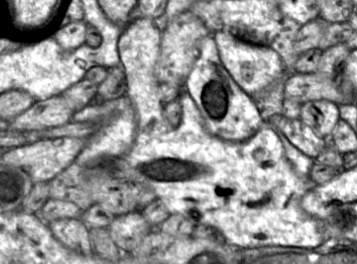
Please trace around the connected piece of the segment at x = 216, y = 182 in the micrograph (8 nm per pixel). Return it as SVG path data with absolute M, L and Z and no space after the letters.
M141 17L132 23L129 23L118 40L118 52L121 64L124 68L127 91L126 95L130 98L136 112L137 134L131 149L122 157L116 158L115 168L112 170L112 175L116 178L127 179L148 186L155 193L156 198L159 198L166 206L170 215L181 214L186 218L198 224L205 224L217 228L224 236L226 243L239 248L256 248L262 246L286 246L300 248L315 248L322 244L326 238L323 233L323 222L318 220L301 207L301 198L314 185L309 176L299 174L290 161L287 159L283 144L275 132L274 127L264 121L261 128L249 139L245 141L229 141L221 139L209 133L205 127L204 119L196 106L191 95L182 89L178 98L182 106L181 122L177 127L172 126L163 116L164 105L159 97L159 81L156 76L156 65L160 55L161 30L157 27L156 21L148 17Z

